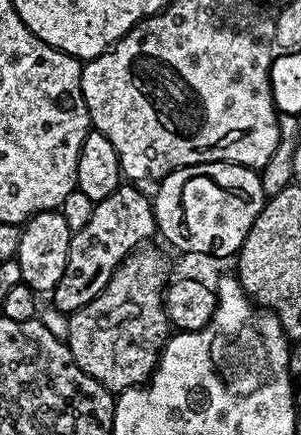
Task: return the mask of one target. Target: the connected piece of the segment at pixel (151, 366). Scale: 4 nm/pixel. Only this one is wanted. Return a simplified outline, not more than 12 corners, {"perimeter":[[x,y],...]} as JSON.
{"perimeter":[[160,250],[125,257],[69,314],[76,363],[114,395],[149,382],[166,316]]}

